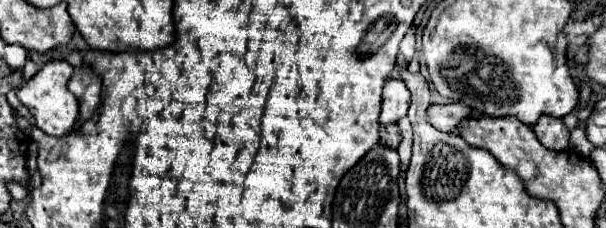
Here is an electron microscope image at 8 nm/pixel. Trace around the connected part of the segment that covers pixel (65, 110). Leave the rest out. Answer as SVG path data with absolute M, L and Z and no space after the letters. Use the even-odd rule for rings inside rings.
M48 61L16 93L20 103L28 107L32 117L38 117L36 125L48 135L54 135L54 137L66 135L72 129L72 125L76 123L76 119L78 119L78 101L68 91L68 81L70 81L72 73L74 73L74 67L70 67L70 63L66 63L66 61Z

